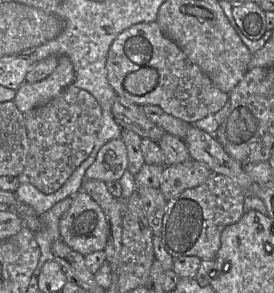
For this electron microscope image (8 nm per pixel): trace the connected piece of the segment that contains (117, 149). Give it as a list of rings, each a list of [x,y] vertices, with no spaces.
[[[111,139],[99,149],[94,162],[87,168],[83,181],[118,181],[127,166],[127,150],[123,140]]]

